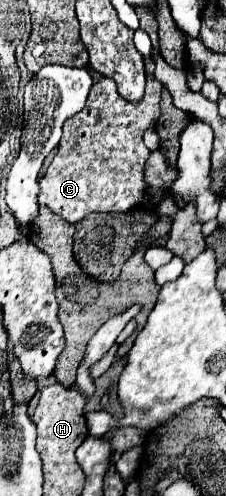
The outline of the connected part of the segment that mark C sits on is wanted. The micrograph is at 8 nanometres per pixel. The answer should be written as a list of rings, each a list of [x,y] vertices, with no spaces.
[[[101,78],[95,82],[85,108],[63,124],[57,154],[39,180],[39,204],[51,208],[69,224],[77,224],[91,212],[129,212],[141,204],[143,172],[149,158],[143,132],[157,122],[159,100],[161,84],[155,78],[147,78],[145,96],[137,104],[123,100],[113,80]]]

